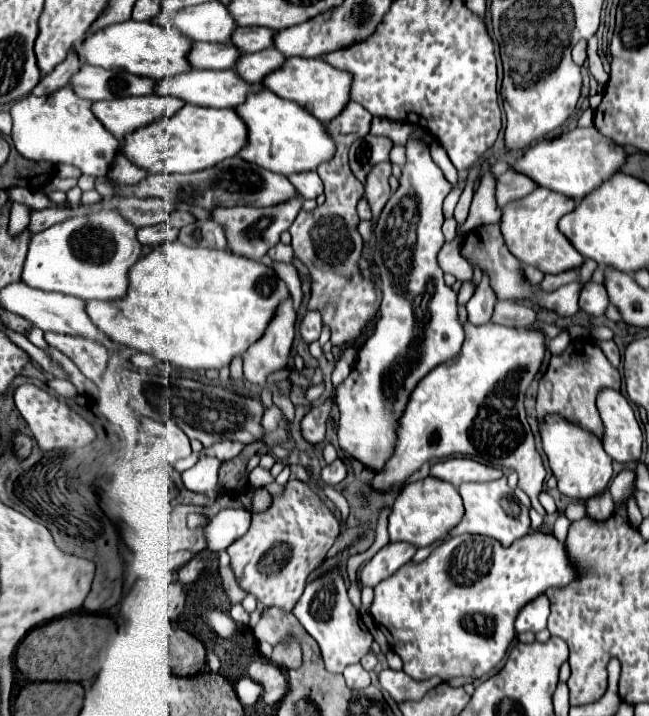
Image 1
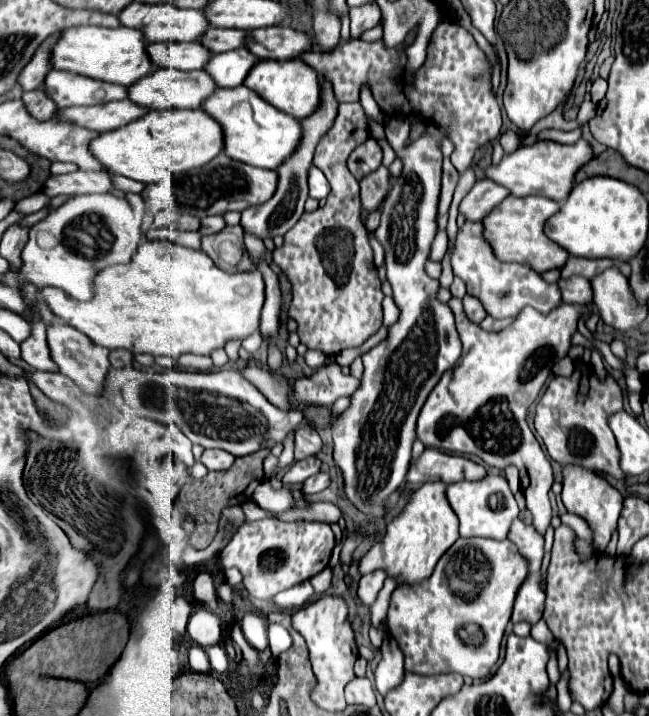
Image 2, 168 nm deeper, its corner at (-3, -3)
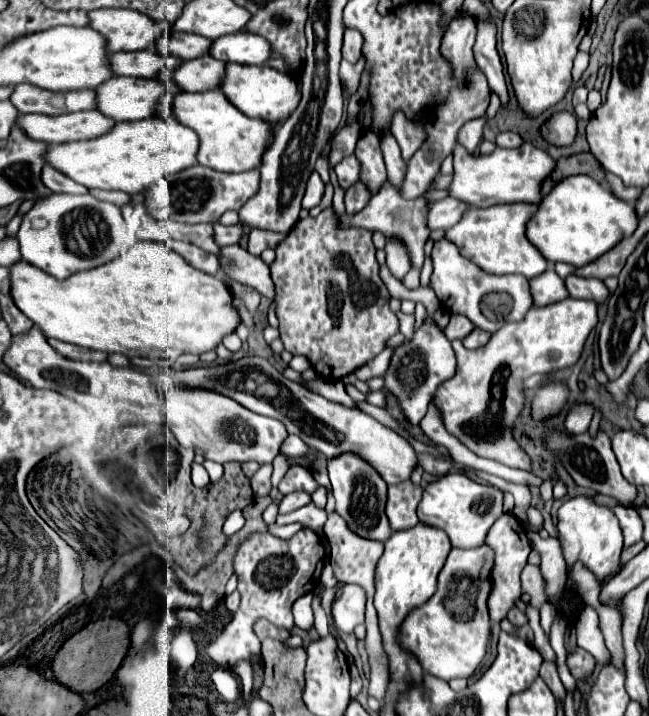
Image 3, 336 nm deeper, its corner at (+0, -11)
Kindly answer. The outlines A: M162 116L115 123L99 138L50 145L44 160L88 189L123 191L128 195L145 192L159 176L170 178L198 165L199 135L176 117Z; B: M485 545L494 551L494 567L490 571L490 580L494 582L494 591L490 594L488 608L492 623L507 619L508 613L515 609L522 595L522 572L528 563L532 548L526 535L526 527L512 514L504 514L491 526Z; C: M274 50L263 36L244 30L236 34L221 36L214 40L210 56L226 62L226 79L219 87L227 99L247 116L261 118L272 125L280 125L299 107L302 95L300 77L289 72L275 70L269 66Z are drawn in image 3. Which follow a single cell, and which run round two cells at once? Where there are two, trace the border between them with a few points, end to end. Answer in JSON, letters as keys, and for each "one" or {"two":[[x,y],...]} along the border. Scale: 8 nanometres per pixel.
{"A":"one","B":"one","C":{"two":[[226,63],[236,62],[254,65],[268,63]]}}

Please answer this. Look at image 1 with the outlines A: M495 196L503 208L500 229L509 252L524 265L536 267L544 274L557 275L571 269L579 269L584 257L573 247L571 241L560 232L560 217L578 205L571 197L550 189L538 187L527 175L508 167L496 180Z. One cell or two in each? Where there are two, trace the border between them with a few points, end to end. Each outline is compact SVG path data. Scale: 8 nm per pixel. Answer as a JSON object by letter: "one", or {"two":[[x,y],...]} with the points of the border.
{"A":{"two":[[538,187],[525,196],[508,201],[501,207]]}}

